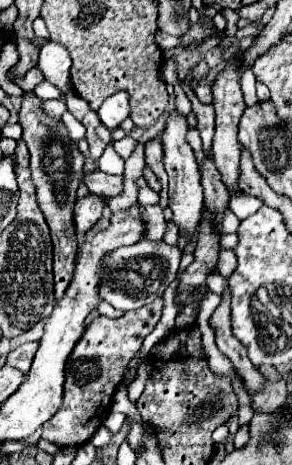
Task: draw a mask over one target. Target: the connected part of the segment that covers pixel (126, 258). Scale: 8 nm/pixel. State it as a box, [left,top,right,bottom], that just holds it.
[102,241,182,311]

